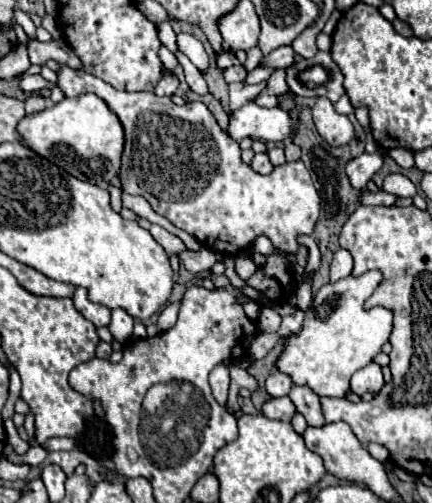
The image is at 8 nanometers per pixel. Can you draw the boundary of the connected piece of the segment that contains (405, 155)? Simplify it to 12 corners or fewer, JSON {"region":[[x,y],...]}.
{"region":[[391,149],[389,155],[403,167],[415,165],[409,149]]}

